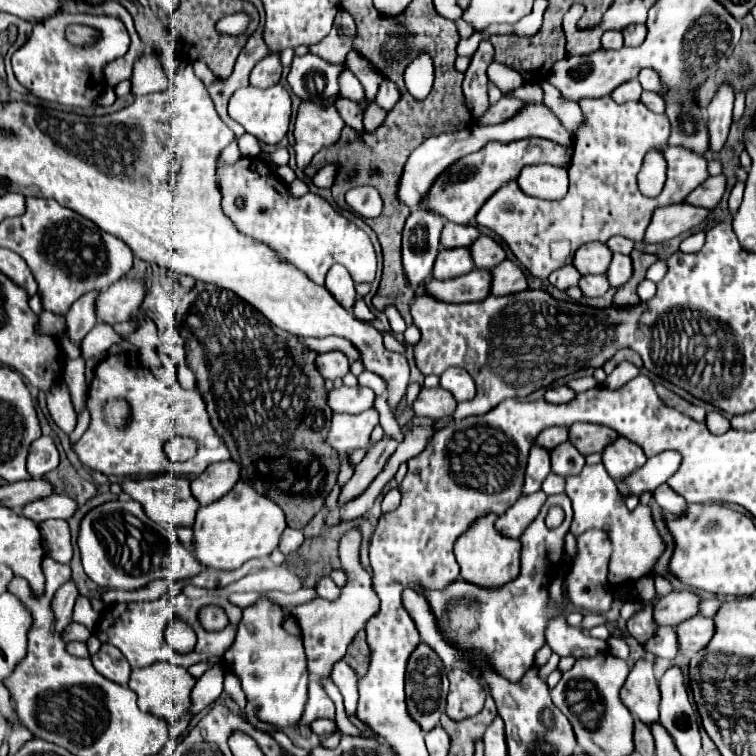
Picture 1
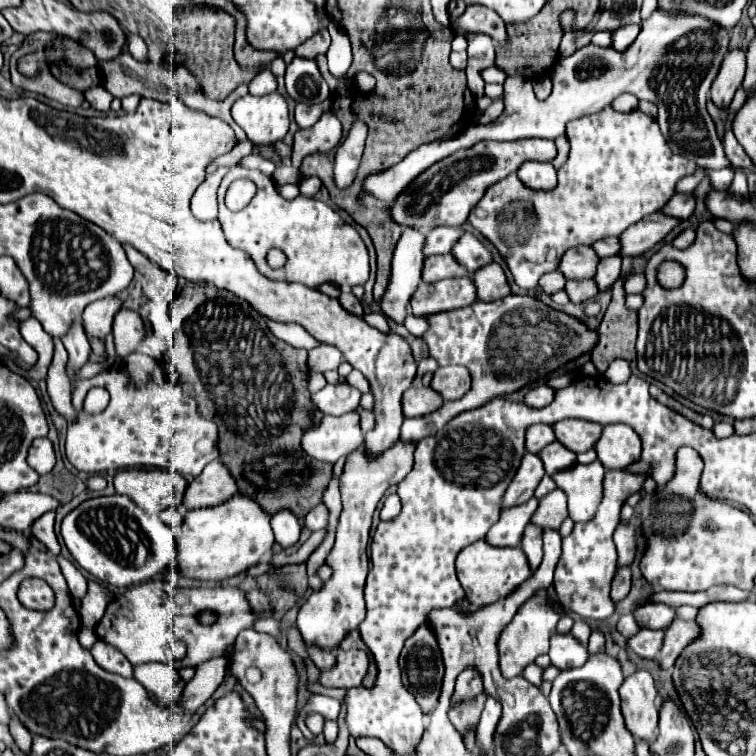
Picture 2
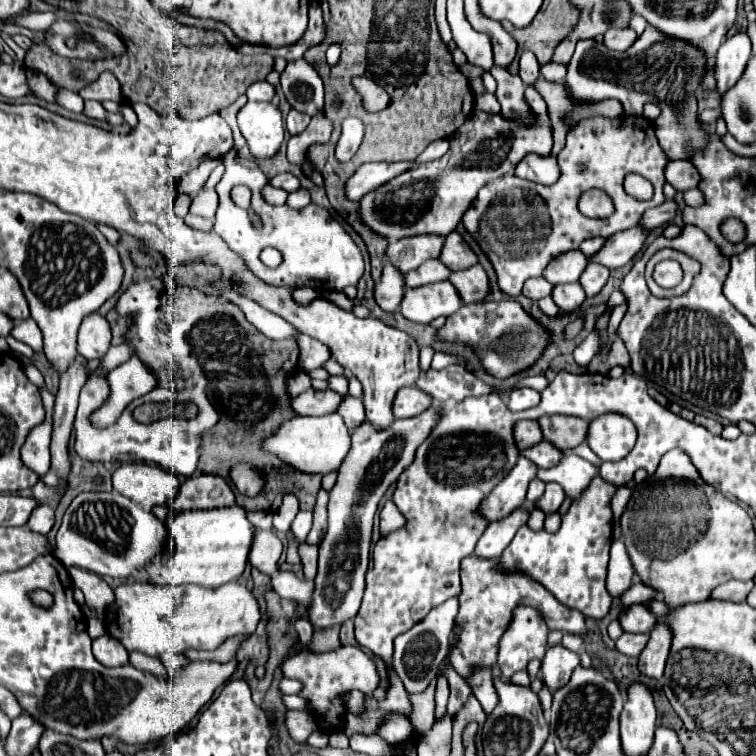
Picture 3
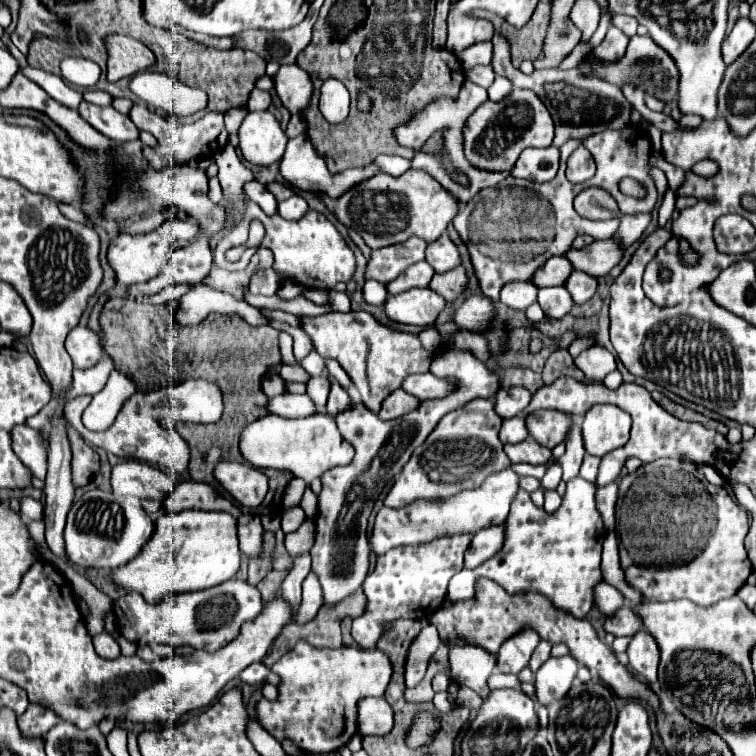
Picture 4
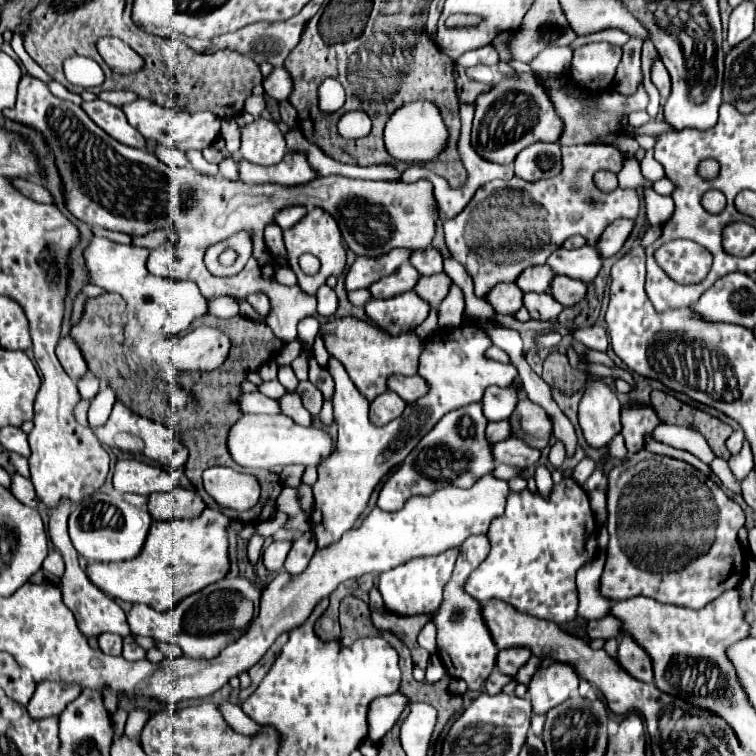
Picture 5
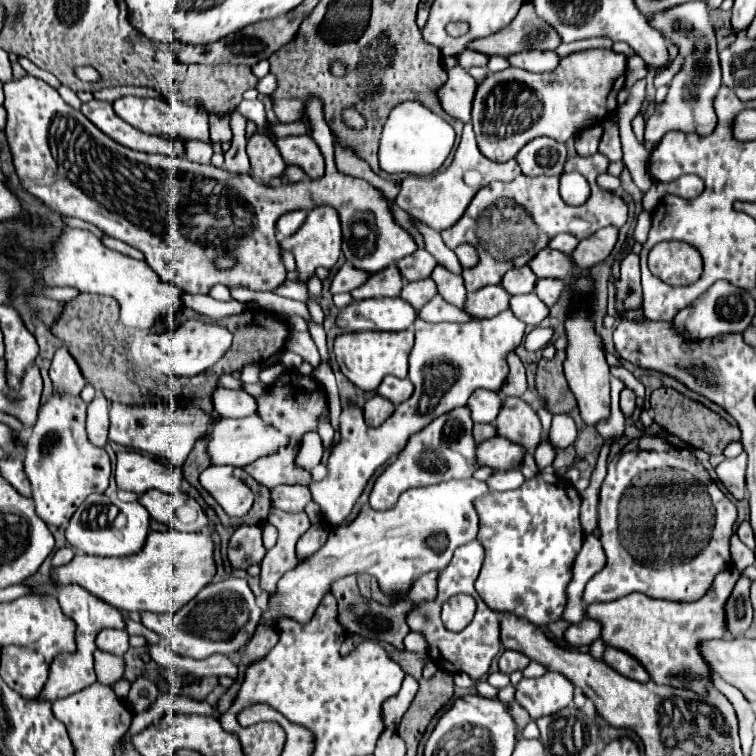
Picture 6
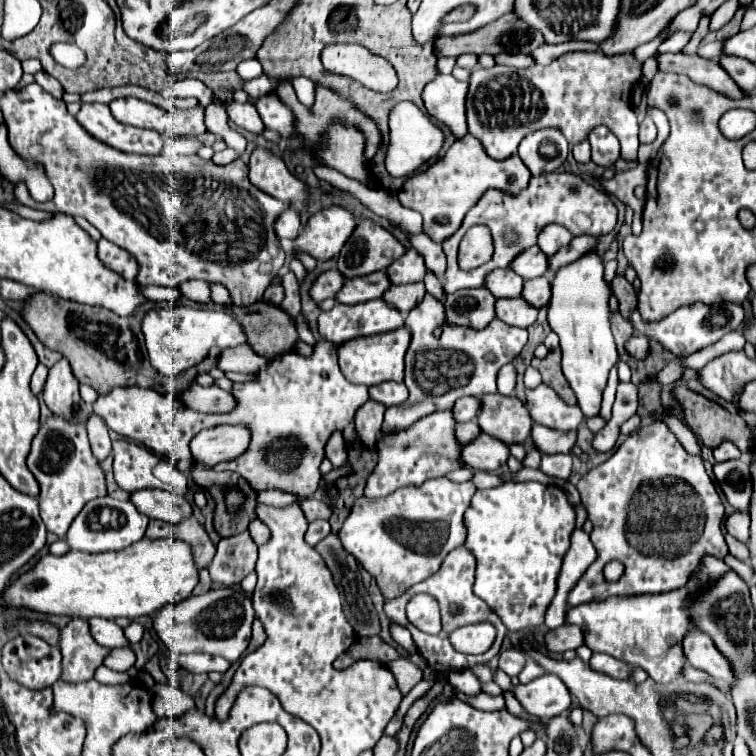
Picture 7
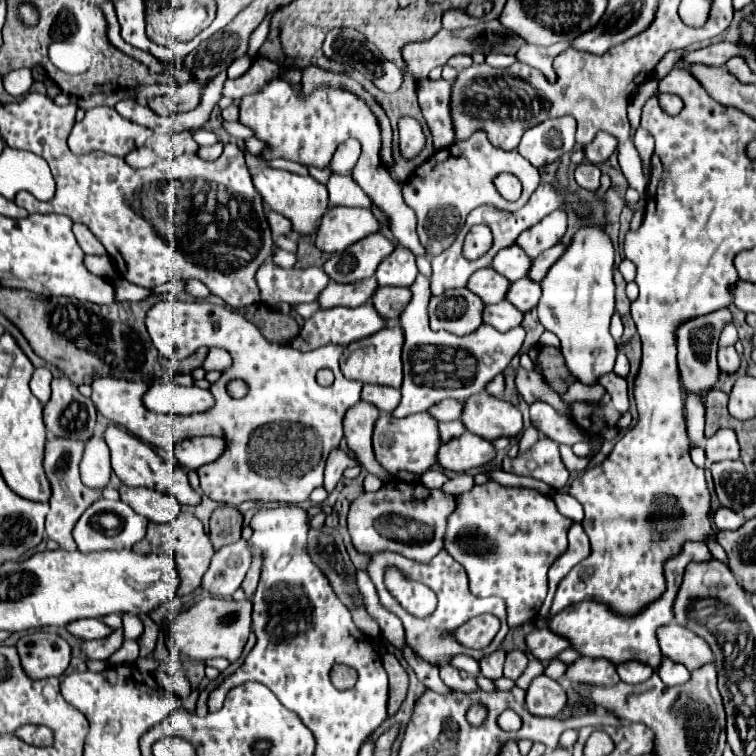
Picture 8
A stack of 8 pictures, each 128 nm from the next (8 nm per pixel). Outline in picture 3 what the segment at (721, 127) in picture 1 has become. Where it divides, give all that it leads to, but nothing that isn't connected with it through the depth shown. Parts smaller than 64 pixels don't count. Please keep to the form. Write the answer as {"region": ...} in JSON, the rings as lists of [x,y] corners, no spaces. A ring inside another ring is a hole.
{"region":[[[736,32],[734,36],[726,38],[726,42],[720,46],[716,58],[716,86],[720,94],[736,84],[736,80],[744,72],[750,52],[752,44],[746,32]]]}

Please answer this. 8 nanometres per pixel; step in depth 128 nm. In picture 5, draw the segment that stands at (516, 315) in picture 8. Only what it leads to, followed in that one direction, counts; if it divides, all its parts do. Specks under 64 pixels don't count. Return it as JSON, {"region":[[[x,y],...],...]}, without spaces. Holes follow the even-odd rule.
{"region":[[[548,292],[524,294],[524,308],[528,310],[532,320],[540,320],[540,322],[552,322],[562,312],[562,306]]]}

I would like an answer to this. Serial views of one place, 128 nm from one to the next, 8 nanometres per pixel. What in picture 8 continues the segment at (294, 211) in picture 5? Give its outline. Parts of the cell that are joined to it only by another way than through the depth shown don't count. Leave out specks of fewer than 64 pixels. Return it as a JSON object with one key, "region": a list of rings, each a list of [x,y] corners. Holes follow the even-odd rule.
{"region":[[[268,210],[266,212],[268,214],[268,224],[270,224],[270,230],[272,230],[272,234],[290,234],[290,220],[288,218],[284,218],[282,214],[276,214],[276,212],[272,212],[272,210]]]}

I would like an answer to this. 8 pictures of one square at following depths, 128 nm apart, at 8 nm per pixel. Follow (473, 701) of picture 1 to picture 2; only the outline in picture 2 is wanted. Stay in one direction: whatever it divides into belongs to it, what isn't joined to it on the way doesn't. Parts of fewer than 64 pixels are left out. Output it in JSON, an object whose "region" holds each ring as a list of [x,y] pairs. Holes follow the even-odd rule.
{"region":[[[466,668],[456,678],[456,690],[454,690],[452,702],[462,702],[462,700],[474,698],[476,694],[482,694],[482,692],[484,692],[484,688],[482,688],[480,672],[476,668]]]}

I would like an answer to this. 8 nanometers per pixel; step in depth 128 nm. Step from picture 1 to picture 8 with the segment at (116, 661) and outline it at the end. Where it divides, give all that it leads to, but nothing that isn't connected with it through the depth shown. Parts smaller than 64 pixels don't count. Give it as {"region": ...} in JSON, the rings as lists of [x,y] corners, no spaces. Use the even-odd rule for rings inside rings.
{"region":[[[88,618],[88,620],[80,620],[80,622],[70,622],[66,626],[66,630],[82,640],[94,640],[94,638],[104,638],[112,632],[112,628],[108,628],[102,620],[96,618]]]}

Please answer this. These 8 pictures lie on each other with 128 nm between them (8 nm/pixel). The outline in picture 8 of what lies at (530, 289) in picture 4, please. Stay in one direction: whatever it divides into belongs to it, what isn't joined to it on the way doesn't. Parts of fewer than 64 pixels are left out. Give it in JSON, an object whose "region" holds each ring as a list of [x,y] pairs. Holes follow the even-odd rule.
{"region":[[[446,290],[444,294],[430,298],[430,328],[446,330],[458,336],[470,334],[482,324],[482,310],[482,300],[476,298],[476,294],[472,294],[470,290]]]}

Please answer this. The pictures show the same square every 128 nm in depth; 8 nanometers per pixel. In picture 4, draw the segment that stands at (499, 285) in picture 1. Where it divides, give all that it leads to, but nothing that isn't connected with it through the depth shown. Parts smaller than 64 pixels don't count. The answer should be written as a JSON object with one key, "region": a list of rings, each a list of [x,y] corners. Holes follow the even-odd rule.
{"region":[[[458,266],[454,270],[450,270],[450,272],[434,274],[428,288],[436,290],[436,294],[440,294],[444,300],[454,302],[462,294],[464,284],[466,284],[466,272],[464,272],[462,266]]]}

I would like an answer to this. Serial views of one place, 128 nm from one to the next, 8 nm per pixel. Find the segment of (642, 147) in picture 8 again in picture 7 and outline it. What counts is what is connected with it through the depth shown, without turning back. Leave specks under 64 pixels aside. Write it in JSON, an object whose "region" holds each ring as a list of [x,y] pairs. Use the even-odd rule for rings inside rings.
{"region":[[[644,118],[640,124],[640,144],[650,144],[656,140],[656,126],[650,118]]]}

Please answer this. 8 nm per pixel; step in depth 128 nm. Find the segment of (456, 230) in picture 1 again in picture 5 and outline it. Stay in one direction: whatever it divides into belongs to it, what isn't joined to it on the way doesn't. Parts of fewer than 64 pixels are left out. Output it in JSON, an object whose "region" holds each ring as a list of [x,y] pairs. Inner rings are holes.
{"region":[[[396,248],[380,258],[356,258],[356,262],[350,266],[346,278],[344,278],[344,286],[346,292],[352,290],[360,290],[360,288],[368,288],[370,284],[378,282],[382,276],[392,274],[402,262],[406,262],[410,258],[410,250],[406,248]]]}

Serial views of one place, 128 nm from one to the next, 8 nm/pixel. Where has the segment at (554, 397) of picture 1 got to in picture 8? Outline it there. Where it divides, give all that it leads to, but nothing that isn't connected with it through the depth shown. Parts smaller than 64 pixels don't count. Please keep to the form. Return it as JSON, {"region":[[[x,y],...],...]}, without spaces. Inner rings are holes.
{"region":[[[444,400],[444,402],[438,402],[436,406],[428,408],[432,418],[436,418],[438,422],[458,420],[460,418],[460,410],[462,410],[462,402],[458,402],[458,400]]]}

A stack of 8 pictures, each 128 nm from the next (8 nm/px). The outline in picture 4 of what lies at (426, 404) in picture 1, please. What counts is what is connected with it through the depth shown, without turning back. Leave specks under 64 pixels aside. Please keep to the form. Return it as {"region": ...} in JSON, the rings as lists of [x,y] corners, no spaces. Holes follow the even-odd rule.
{"region":[[[394,390],[392,394],[388,394],[388,398],[382,402],[382,408],[378,412],[380,420],[394,420],[400,418],[408,412],[412,412],[416,406],[420,404],[418,398],[414,398],[412,394],[406,394],[404,390]]]}

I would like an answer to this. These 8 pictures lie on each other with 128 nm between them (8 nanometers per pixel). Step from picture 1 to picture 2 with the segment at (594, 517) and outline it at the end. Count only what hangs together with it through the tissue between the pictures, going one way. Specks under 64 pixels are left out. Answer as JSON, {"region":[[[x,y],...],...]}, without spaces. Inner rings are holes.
{"region":[[[598,460],[552,474],[556,486],[568,496],[568,512],[574,522],[586,522],[594,516],[602,500],[602,474],[604,466]],[[630,521],[617,526],[614,534],[613,541],[618,550],[618,566],[626,566],[626,564],[632,564],[634,560],[634,554],[637,553],[637,532],[634,526],[634,522]]]}

